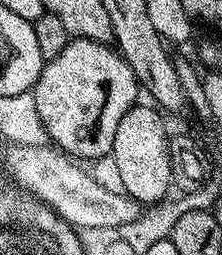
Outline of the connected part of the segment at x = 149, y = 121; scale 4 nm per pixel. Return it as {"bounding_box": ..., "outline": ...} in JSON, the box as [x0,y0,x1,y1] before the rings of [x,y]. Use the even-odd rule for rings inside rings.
{"bounding_box":[111,103,173,207],"outline":[[[137,103],[122,115],[118,129],[114,131],[111,157],[118,163],[122,175],[124,193],[149,207],[167,197],[173,188],[170,177],[170,155],[168,154],[169,130],[164,130],[165,118],[151,104]]]}

